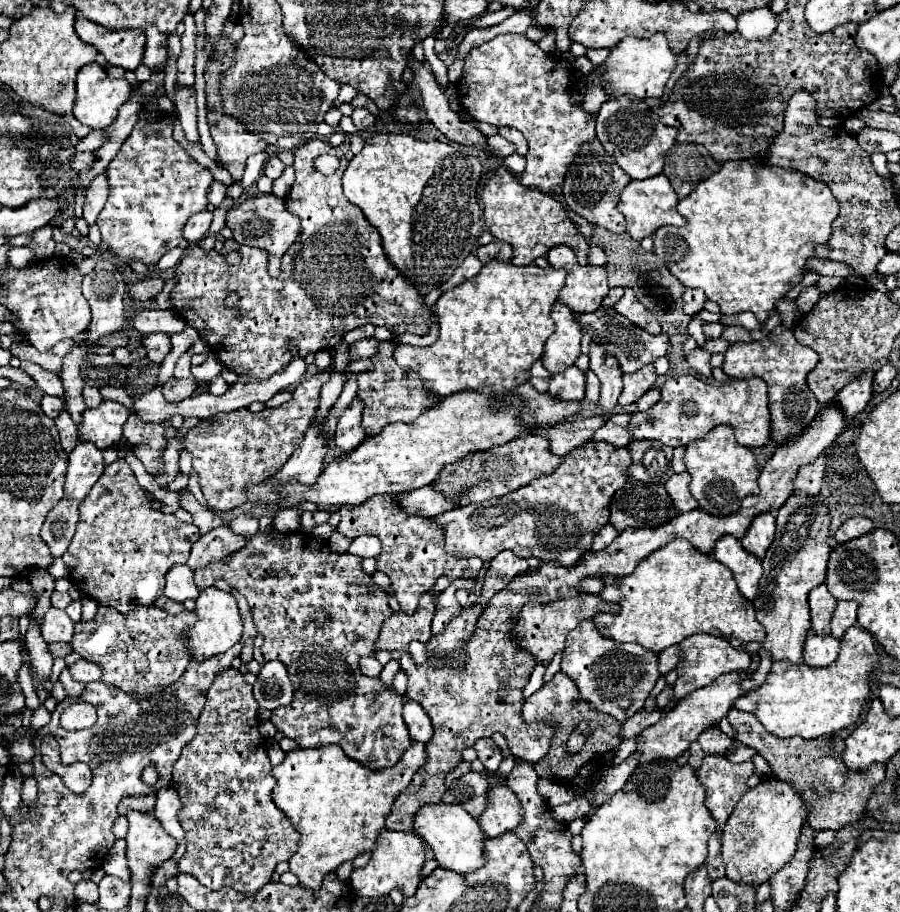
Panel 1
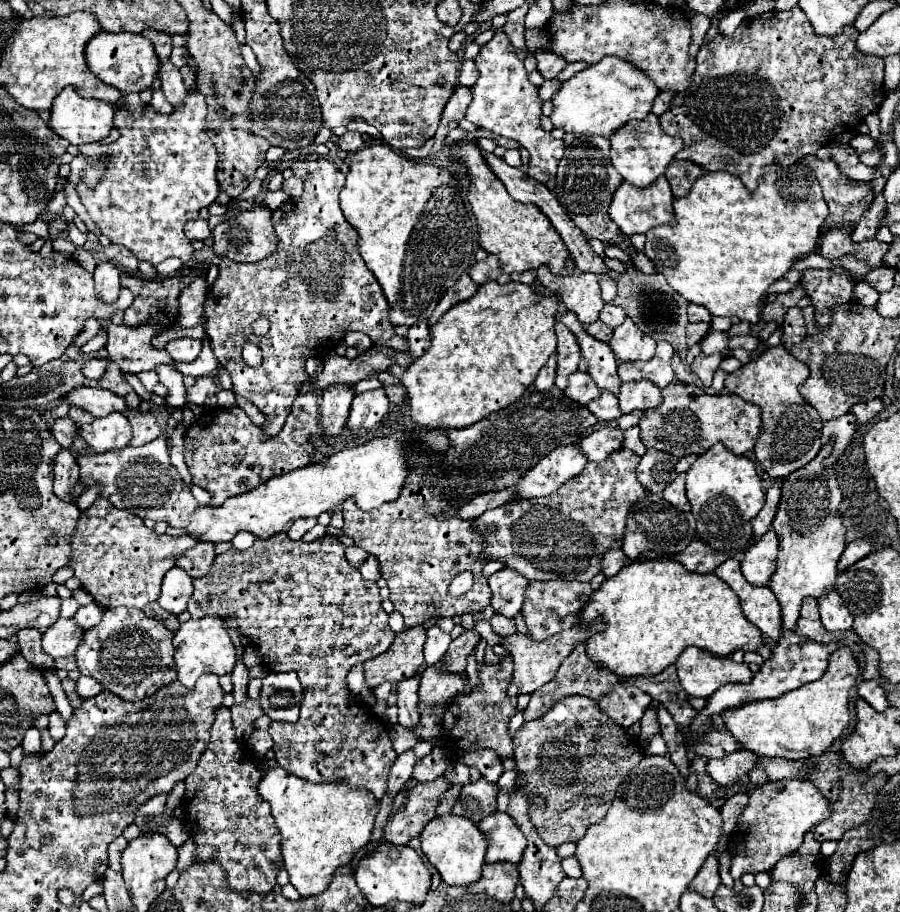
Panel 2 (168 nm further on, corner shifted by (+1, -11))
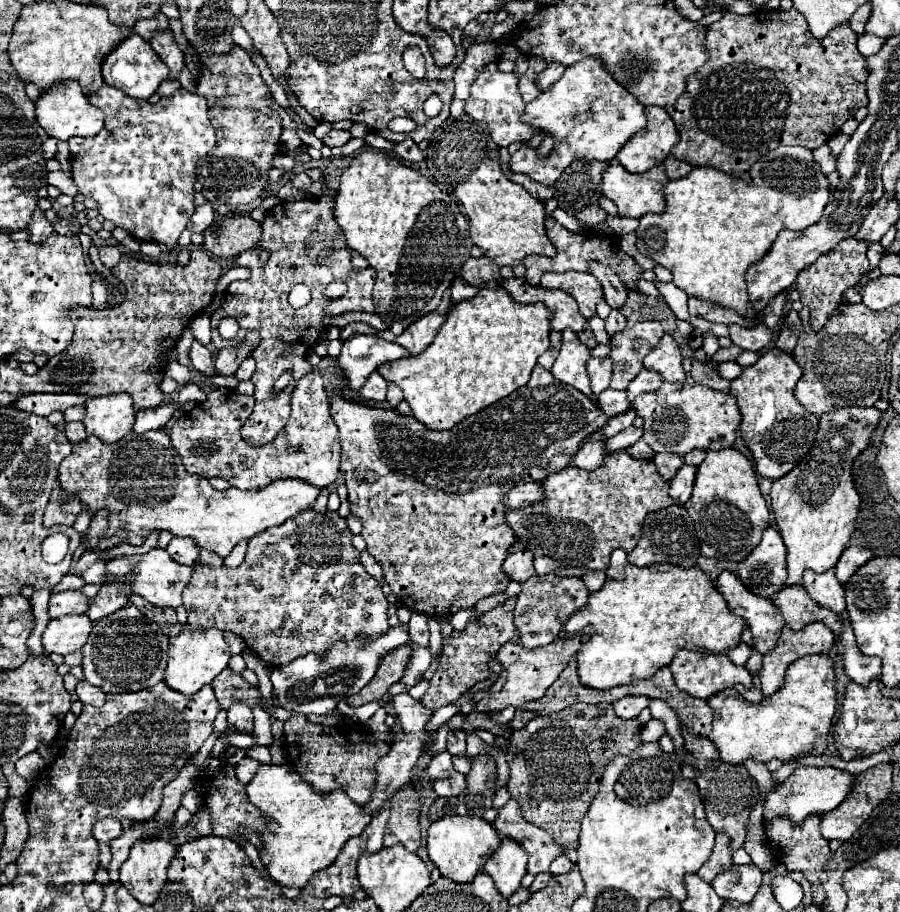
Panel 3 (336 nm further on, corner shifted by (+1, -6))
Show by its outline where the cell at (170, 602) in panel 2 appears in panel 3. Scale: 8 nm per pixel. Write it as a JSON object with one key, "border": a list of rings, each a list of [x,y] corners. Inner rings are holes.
{"border":[[[151,549],[145,555],[117,557],[117,559],[107,561],[107,573],[111,573],[113,577],[117,573],[117,577],[121,579],[131,579],[133,593],[141,595],[143,599],[147,599],[149,603],[157,607],[179,607],[183,603],[181,593],[191,579],[191,571],[193,571],[191,567],[185,567],[173,561],[165,549]]]}

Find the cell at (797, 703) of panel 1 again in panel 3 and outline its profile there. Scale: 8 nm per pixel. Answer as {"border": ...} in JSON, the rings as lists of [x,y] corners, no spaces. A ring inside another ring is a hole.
{"border":[[[821,653],[801,657],[789,665],[785,685],[769,699],[751,703],[741,695],[729,695],[721,707],[713,711],[713,729],[709,739],[719,749],[723,763],[741,763],[747,757],[757,761],[791,761],[803,755],[823,755],[827,735],[835,717],[837,689],[835,689],[835,661]]]}

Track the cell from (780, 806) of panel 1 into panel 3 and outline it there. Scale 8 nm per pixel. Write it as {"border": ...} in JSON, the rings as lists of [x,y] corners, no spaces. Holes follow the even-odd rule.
{"border":[[[799,767],[765,797],[763,819],[771,821],[781,815],[781,817],[789,819],[793,825],[801,825],[801,821],[813,813],[825,815],[825,813],[833,811],[849,795],[853,779],[855,777],[851,773],[833,769],[833,767],[821,767],[821,769],[819,767]]]}

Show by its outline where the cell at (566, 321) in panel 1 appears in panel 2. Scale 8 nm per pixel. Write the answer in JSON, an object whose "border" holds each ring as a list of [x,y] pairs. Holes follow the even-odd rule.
{"border":[[[557,322],[555,332],[557,332],[557,378],[555,378],[555,386],[565,390],[567,388],[567,376],[577,370],[577,364],[581,360],[581,350],[579,350],[577,338],[573,336],[573,332],[565,324]]]}

